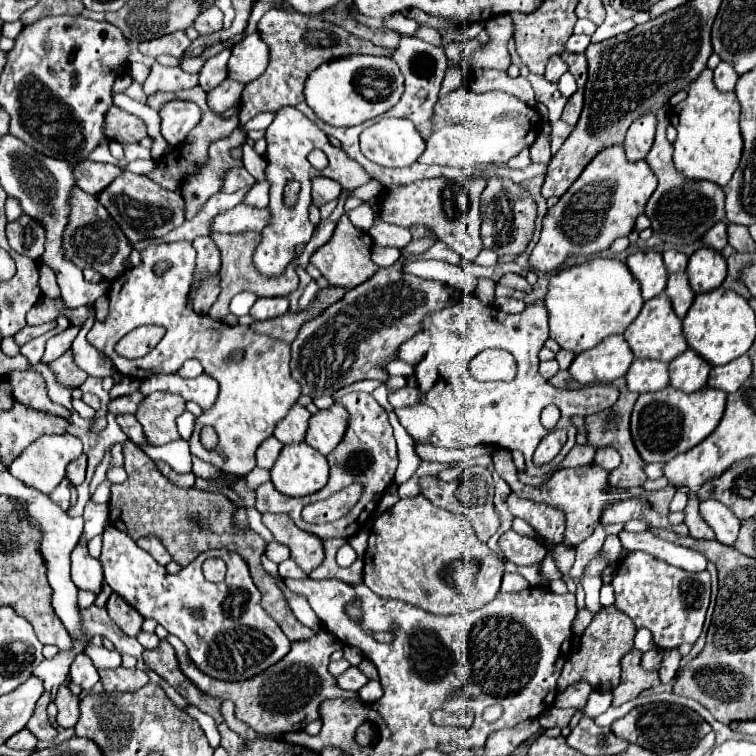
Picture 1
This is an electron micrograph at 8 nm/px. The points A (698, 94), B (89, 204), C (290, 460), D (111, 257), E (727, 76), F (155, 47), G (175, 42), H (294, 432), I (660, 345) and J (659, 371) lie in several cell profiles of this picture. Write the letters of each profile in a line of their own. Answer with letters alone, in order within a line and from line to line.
A
B D
C
E
F G
H
I
J

